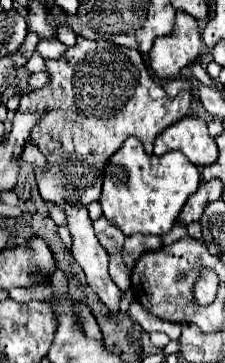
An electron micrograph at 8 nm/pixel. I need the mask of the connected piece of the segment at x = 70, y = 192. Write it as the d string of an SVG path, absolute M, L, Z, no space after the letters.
M76 37L76 45L68 47L60 59L46 59L46 69L50 81L29 95L20 99L18 111L42 113L40 121L32 129L30 137L40 147L40 151L48 159L48 173L36 171L38 189L44 201L52 201L64 207L64 199L88 205L90 201L100 199L102 189L102 171L108 157L118 151L118 147L130 137L138 137L144 145L144 151L152 155L154 139L172 123L186 117L192 95L190 91L180 91L174 99L166 95L164 87L152 77L148 67L142 61L142 55L136 49L116 49L114 43L108 41L90 41L84 37Z

